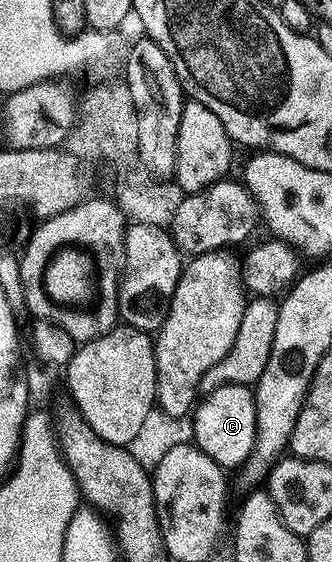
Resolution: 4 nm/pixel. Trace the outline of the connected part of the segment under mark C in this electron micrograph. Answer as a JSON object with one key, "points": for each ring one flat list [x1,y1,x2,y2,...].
{"points":[[228,384,208,393,204,399,196,405,191,416,192,439,203,450,203,454,207,454,207,458,214,460,220,468,240,469,251,454,257,438,257,401,254,389,243,384]]}

